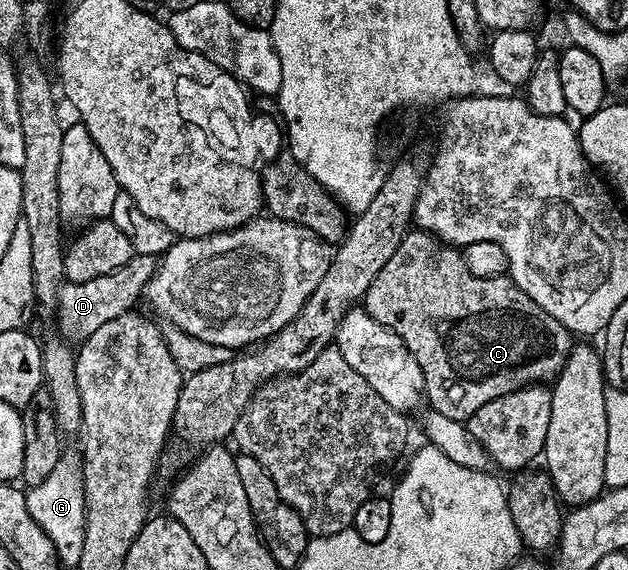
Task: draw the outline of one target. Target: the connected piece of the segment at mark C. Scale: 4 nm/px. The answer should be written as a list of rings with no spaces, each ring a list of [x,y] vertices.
[[[417,228],[411,229],[392,260],[372,280],[364,308],[372,320],[393,330],[408,352],[412,352],[416,364],[420,364],[426,381],[425,401],[457,422],[469,420],[476,408],[488,404],[488,400],[557,378],[576,344],[575,335],[556,316],[544,312],[510,277],[472,276],[465,253],[459,247],[447,246],[433,234]]]

